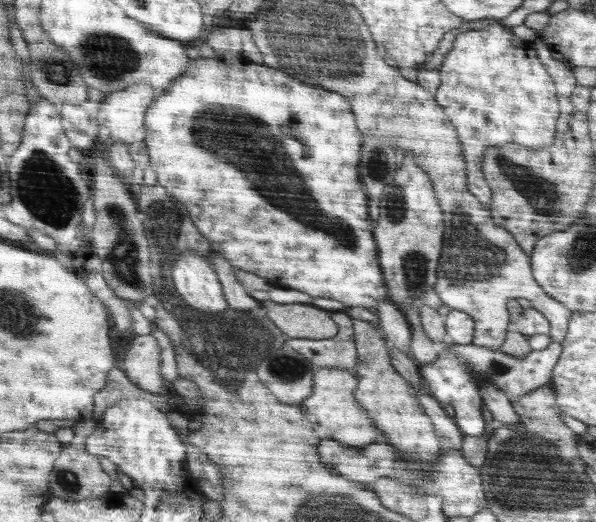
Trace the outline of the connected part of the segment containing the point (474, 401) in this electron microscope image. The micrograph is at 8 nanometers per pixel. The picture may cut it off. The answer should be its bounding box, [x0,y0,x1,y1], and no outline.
[419,339,563,439]

